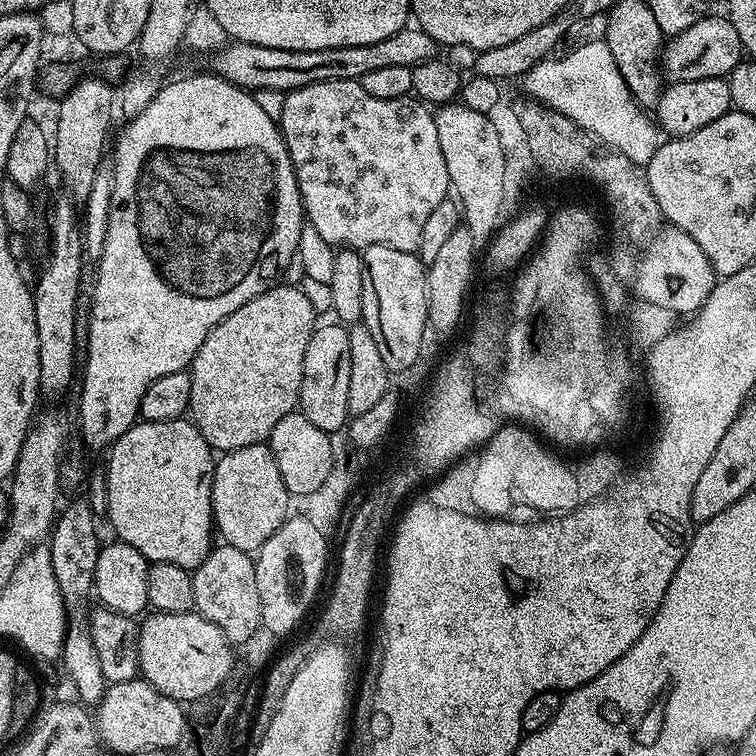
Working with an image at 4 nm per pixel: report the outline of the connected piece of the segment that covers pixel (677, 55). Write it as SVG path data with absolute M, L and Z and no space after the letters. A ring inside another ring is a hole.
M723 15L701 16L690 30L682 30L682 34L671 37L660 53L659 67L665 81L694 82L702 78L727 78L742 62L742 49L738 30Z

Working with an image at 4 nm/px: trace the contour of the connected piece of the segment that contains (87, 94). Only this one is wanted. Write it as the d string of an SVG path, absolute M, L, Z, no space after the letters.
M97 76L77 79L73 88L59 101L60 109L56 112L54 168L55 171L56 168L60 171L60 176L68 187L67 195L76 202L83 202L94 186L94 174L105 159L104 143L112 128L114 88L107 79Z

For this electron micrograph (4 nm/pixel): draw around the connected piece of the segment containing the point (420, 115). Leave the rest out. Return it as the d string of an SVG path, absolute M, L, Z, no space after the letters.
M335 80L334 82L318 82L310 86L302 86L285 95L285 105L278 127L283 135L284 144L292 159L296 171L296 181L300 197L304 203L304 215L307 223L318 230L322 238L333 246L343 246L345 249L363 250L381 244L390 246L394 250L403 252L416 252L422 242L422 229L430 218L430 213L438 207L438 202L449 199L450 185L447 174L446 161L442 156L441 143L438 142L438 131L435 118L429 105L416 98L403 100L387 100L374 98L362 90L359 80Z

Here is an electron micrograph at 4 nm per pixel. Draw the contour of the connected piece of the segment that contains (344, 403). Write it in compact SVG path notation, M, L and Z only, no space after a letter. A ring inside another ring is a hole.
M339 322L321 323L312 331L310 346L302 362L302 386L299 411L303 412L318 430L329 434L343 429L349 423L348 393L350 387L350 338L348 328Z

